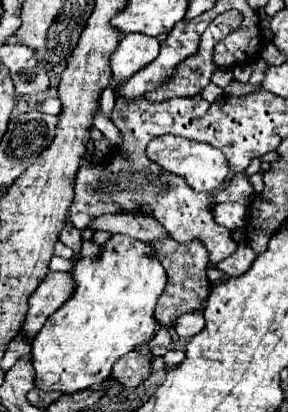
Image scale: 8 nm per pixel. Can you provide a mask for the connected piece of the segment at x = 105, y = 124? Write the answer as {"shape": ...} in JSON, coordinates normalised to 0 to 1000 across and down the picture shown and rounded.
{"shape":[[[347,269],[326,279],[326,308],[396,352],[396,357],[410,357],[417,347],[424,347],[424,333],[417,333],[417,323],[410,323],[410,313],[389,303],[389,294],[368,284],[368,279],[354,279]]]}

